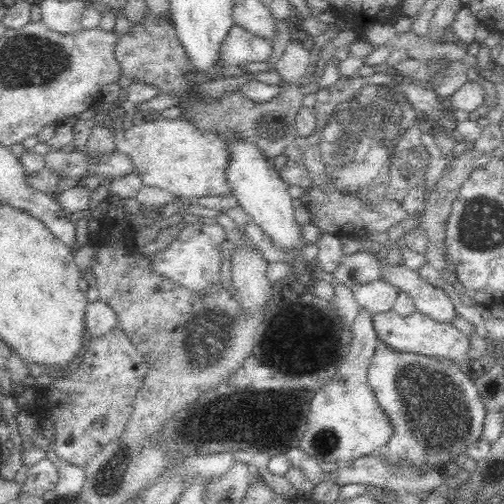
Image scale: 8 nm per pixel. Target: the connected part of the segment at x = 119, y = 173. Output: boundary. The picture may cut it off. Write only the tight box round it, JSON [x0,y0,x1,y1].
[44,148,134,180]

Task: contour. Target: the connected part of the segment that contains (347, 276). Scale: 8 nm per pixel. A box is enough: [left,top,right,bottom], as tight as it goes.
[334,250,382,290]

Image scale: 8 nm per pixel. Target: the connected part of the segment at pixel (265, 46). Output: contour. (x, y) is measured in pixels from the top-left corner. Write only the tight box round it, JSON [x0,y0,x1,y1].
[222,24,274,66]

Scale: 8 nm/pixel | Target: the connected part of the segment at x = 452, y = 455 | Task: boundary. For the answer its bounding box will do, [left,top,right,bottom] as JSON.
[368,344,488,474]

